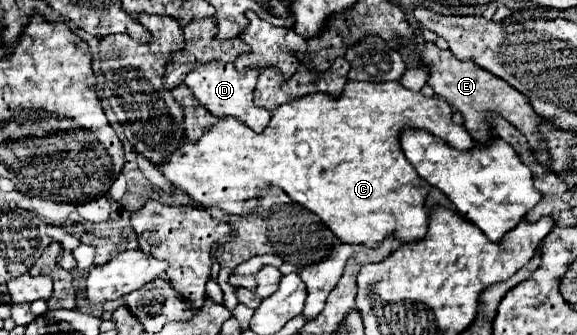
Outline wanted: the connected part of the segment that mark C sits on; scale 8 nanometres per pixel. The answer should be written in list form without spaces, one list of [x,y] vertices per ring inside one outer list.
[[[349,82],[337,100],[331,100],[325,94],[313,94],[283,104],[273,112],[263,134],[255,134],[235,118],[223,118],[207,130],[199,142],[183,138],[183,146],[163,162],[159,170],[171,184],[189,194],[203,208],[215,206],[225,212],[245,216],[255,210],[257,204],[253,202],[267,188],[277,186],[297,204],[315,212],[345,244],[379,248],[379,242],[387,236],[393,236],[397,244],[409,244],[427,234],[427,212],[417,208],[423,208],[431,186],[417,176],[415,168],[405,158],[399,142],[401,130],[425,130],[457,150],[471,148],[471,134],[463,126],[455,124],[451,116],[453,110],[443,98],[425,98],[421,92],[411,92],[399,82]]]

